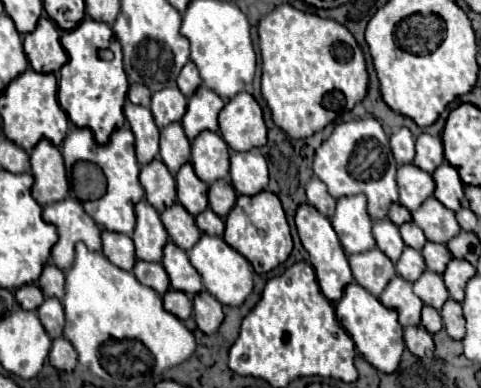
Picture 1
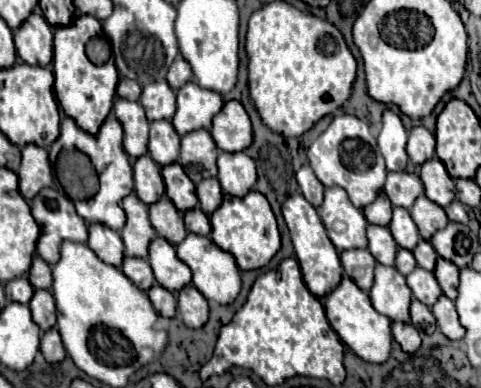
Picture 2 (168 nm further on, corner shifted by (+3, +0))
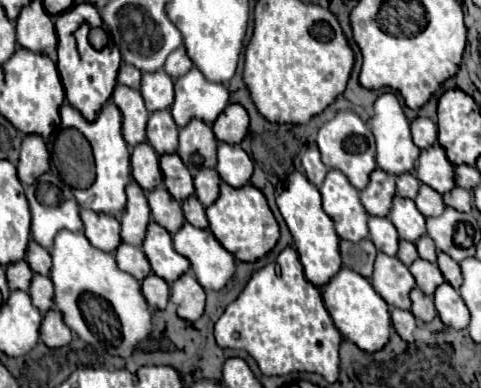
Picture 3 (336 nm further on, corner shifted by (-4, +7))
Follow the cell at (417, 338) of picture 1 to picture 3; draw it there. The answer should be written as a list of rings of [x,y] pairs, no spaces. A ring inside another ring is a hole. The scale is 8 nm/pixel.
[[[393,308],[393,310],[391,310],[391,322],[393,322],[393,326],[395,326],[397,334],[399,334],[403,340],[407,340],[407,342],[411,342],[411,340],[413,340],[413,332],[415,332],[415,318],[413,318],[413,314],[411,314],[409,310]]]

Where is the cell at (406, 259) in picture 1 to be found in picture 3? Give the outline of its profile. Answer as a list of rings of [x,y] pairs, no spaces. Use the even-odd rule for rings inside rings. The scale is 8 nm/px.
[[[401,240],[401,242],[399,242],[397,258],[399,258],[405,266],[409,266],[413,260],[417,260],[417,258],[419,258],[419,254],[417,254],[415,244],[413,244],[413,242],[407,242],[407,240]]]

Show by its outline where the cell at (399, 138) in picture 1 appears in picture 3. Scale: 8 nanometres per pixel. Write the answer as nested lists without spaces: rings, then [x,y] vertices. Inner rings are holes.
[[[385,92],[375,100],[373,116],[371,116],[371,132],[373,132],[375,144],[377,144],[375,160],[377,160],[377,166],[381,170],[385,170],[391,176],[399,176],[403,172],[413,172],[417,156],[419,156],[421,150],[413,144],[411,132],[409,132],[409,120],[403,114],[399,100],[391,92]]]

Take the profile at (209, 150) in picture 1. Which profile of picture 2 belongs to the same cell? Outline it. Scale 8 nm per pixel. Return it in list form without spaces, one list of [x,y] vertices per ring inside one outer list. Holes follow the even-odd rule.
[[[200,129],[182,137],[178,163],[184,167],[186,175],[194,183],[200,183],[204,179],[216,177],[216,155],[218,155],[218,147],[212,135]]]

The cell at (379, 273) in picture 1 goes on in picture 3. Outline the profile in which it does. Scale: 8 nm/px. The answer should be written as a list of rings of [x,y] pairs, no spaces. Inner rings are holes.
[[[341,240],[339,242],[339,252],[343,258],[343,266],[347,266],[353,272],[359,272],[365,278],[371,278],[373,272],[373,262],[377,256],[377,250],[371,240],[361,240],[361,242],[349,242]]]

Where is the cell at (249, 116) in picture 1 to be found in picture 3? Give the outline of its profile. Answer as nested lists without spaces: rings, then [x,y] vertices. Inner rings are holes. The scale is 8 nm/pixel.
[[[229,104],[213,122],[213,134],[227,144],[239,144],[249,128],[249,116],[241,104]]]

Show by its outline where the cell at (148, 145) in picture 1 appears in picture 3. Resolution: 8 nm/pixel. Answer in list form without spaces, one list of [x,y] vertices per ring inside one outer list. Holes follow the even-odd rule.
[[[117,84],[115,90],[113,90],[113,96],[111,100],[117,104],[117,108],[121,110],[121,116],[123,116],[123,138],[125,142],[133,148],[141,142],[147,140],[145,136],[145,126],[147,126],[147,118],[149,118],[149,112],[143,104],[143,96],[141,92],[133,90],[133,88],[127,88],[123,84]]]

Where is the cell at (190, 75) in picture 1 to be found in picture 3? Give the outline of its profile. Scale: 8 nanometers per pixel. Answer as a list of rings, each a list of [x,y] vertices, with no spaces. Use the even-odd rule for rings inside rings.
[[[179,46],[175,52],[171,52],[171,54],[167,56],[165,72],[167,72],[171,78],[179,78],[179,76],[183,76],[183,72],[187,72],[187,68],[191,68],[191,66],[193,66],[193,62],[191,62],[191,58],[187,56],[185,48]]]

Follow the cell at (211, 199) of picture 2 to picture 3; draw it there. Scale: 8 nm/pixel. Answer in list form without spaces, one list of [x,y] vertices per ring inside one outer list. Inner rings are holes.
[[[201,168],[193,178],[195,196],[203,206],[211,206],[219,196],[219,174],[213,168]]]

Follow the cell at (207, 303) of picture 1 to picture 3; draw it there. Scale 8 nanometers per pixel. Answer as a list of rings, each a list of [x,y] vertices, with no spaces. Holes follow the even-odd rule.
[[[185,272],[169,286],[169,300],[177,306],[177,316],[195,322],[205,308],[205,290],[191,272]]]

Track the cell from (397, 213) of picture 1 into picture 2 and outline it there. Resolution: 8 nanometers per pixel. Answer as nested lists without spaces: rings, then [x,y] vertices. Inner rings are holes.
[[[380,193],[374,203],[364,207],[364,217],[368,219],[368,223],[388,225],[392,221],[392,203],[388,203],[388,197]]]

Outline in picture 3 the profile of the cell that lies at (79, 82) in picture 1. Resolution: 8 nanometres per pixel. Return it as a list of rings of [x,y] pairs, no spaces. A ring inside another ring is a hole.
[[[81,2],[71,6],[67,12],[55,18],[57,32],[57,70],[65,88],[65,96],[73,108],[77,108],[87,120],[95,120],[99,108],[111,98],[117,70],[119,70],[119,50],[111,50],[111,44],[103,50],[95,50],[87,34],[93,26],[103,26],[103,20],[93,4]]]

